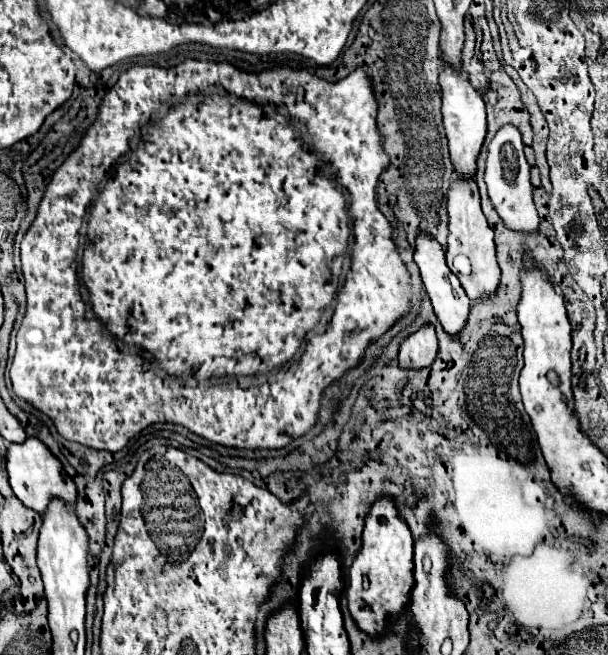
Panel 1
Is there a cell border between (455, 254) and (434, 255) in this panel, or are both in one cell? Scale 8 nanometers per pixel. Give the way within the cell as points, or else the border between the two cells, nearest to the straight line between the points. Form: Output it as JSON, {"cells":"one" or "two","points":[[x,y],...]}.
{"cells":"two","points":[[446,250],[448,267],[458,277],[460,285],[462,285],[466,295],[472,300],[473,304]]}

